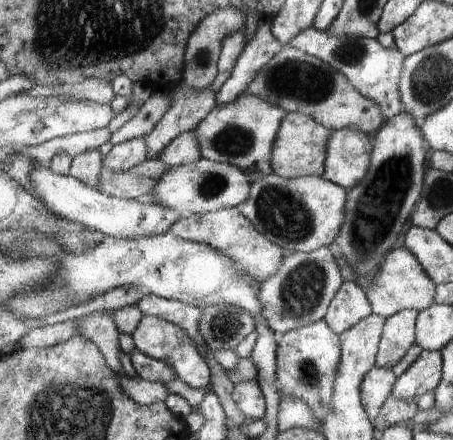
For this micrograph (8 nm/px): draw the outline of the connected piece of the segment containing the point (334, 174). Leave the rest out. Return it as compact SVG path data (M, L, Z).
M356 128L334 130L323 176L350 191L366 177L372 154L372 136L366 132Z

